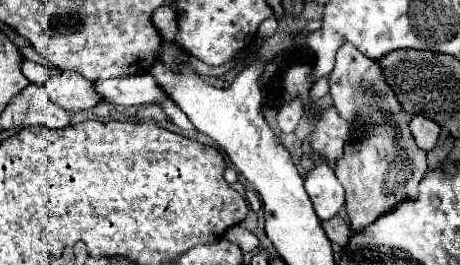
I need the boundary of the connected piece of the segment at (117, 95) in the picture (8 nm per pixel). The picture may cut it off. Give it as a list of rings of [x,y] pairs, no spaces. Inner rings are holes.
[[[150,74],[108,78],[102,82],[96,82],[96,92],[100,94],[104,102],[112,102],[118,106],[138,106],[138,104],[156,102],[176,122],[176,126],[188,132],[196,131],[196,128],[190,124],[188,116],[160,92],[156,80]]]

